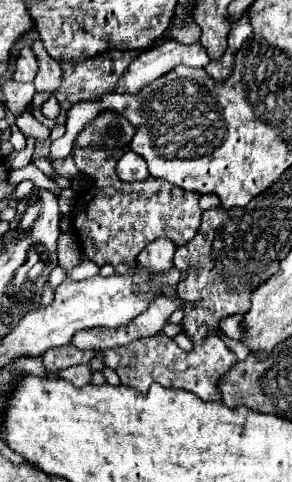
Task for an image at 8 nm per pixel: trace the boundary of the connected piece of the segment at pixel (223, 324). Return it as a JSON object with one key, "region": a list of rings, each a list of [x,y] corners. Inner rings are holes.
{"region":[[[232,315],[220,321],[220,329],[234,341],[240,341],[240,337],[244,337],[244,333],[240,333],[240,319],[242,315]]]}

